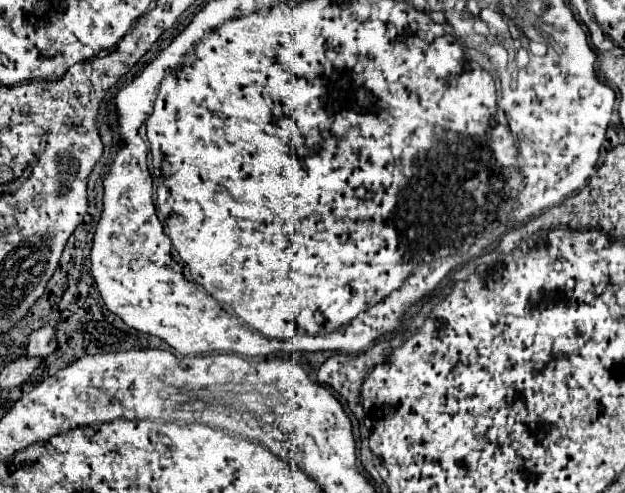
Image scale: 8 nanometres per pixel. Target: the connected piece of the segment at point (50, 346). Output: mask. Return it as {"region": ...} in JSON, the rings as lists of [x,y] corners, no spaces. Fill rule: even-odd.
{"region":[[[45,325],[39,331],[31,333],[29,343],[27,343],[27,357],[39,357],[45,359],[47,355],[51,355],[57,349],[57,341],[55,341],[55,327]]]}

